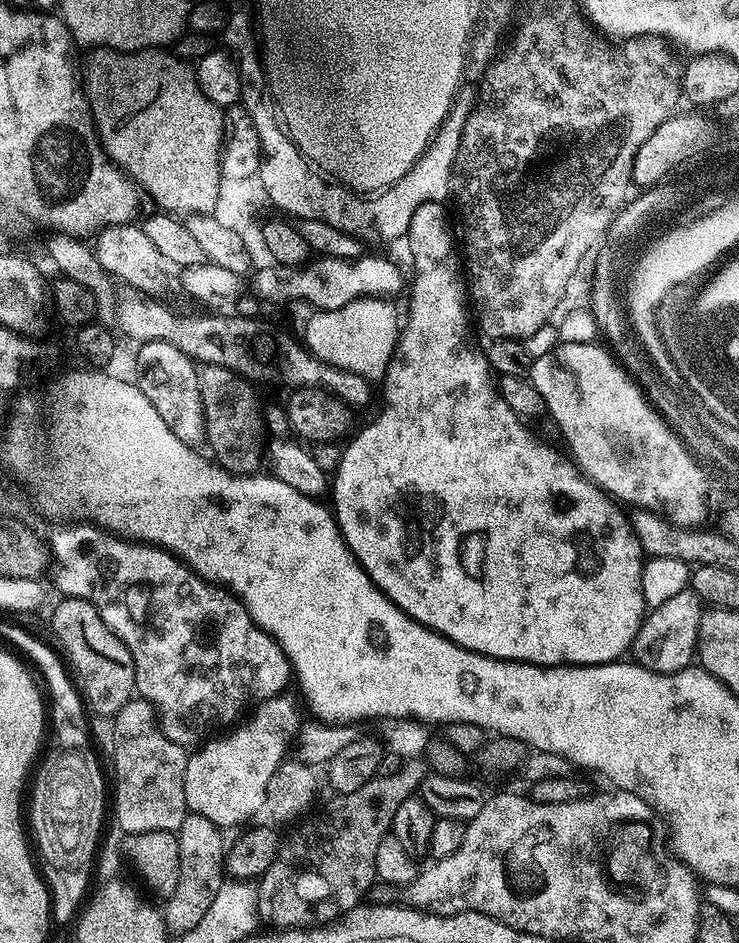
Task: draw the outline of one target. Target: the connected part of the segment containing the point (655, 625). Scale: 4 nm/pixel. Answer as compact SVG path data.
M691 588L679 591L669 601L662 602L662 605L651 609L640 624L638 634L632 640L630 654L633 661L658 673L677 672L689 667L695 657L697 627L700 625L701 611L700 596Z

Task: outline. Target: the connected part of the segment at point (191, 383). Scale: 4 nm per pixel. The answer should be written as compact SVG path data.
M165 340L146 342L135 349L136 368L140 377L134 383L140 387L142 394L150 398L154 410L170 426L170 430L186 446L199 449L205 443L206 418L203 416L202 395L199 394L200 375L197 365L189 356L182 354L178 346Z

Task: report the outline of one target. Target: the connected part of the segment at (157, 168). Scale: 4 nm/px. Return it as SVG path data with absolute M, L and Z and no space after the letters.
M153 46L138 52L118 52L115 48L97 48L89 51L88 65L82 68L82 88L92 107L92 121L96 123L96 135L104 145L104 153L114 161L145 193L152 195L157 209L169 214L211 214L218 197L219 182L221 180L221 151L226 141L225 109L206 98L202 87L198 84L196 69L190 63L179 60L172 50L161 50Z

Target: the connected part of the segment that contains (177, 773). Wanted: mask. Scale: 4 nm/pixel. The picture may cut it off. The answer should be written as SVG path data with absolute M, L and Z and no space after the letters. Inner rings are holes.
M143 698L129 700L122 710L117 712L111 725L112 736L116 740L116 749L110 759L116 763L116 824L121 833L129 834L148 831L168 831L176 833L182 822L188 817L186 806L186 766L189 753L182 746L170 742L160 729L156 709Z

